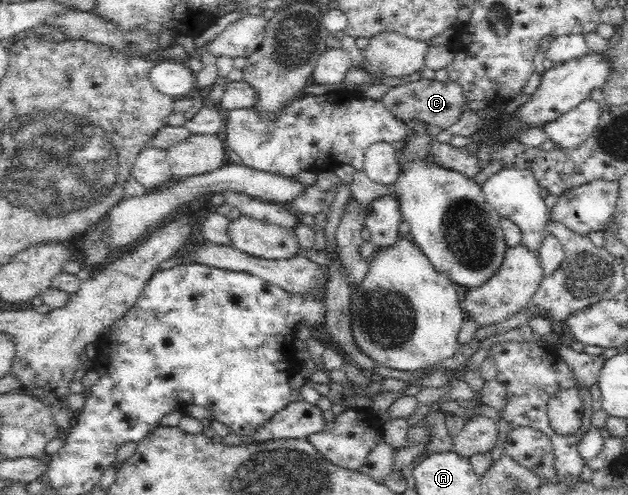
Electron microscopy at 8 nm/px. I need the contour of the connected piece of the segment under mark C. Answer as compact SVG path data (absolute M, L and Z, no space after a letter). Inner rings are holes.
M423 79L410 81L403 85L390 87L389 90L382 96L382 103L393 113L399 120L404 123L409 120L425 122L439 126L441 129L453 126L461 114L465 112L465 93L463 87L457 81L448 80L441 82L437 79Z

